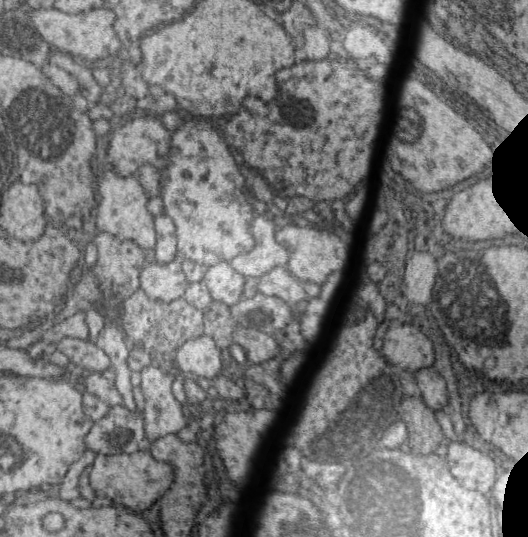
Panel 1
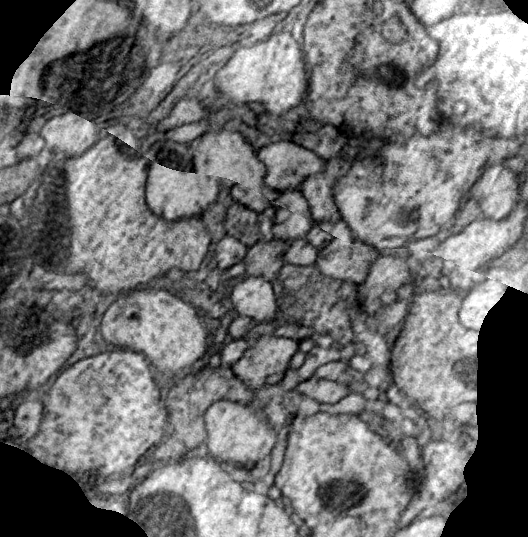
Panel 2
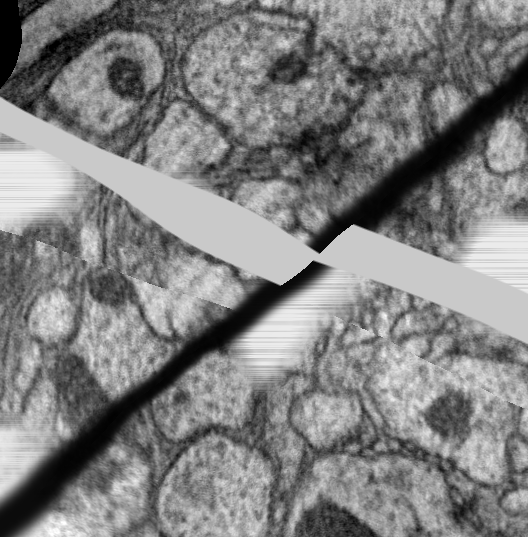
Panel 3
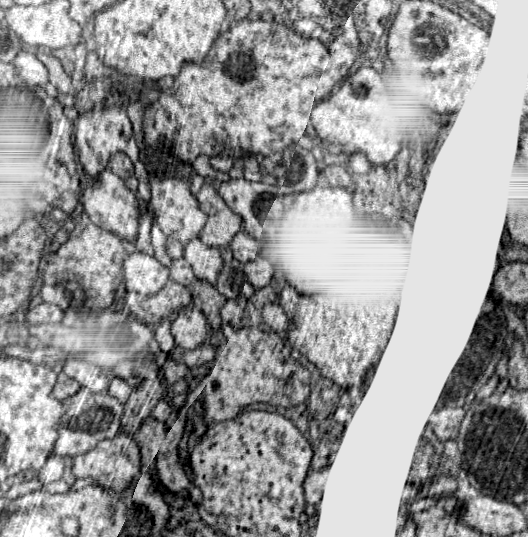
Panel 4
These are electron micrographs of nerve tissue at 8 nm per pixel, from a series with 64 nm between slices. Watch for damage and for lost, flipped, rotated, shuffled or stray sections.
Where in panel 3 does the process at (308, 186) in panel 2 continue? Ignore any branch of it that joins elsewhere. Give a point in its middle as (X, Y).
(314, 218)

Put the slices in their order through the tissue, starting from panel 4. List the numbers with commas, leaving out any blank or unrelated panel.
4, 1, 3, 2

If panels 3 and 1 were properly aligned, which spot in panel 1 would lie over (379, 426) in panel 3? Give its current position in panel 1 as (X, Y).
(75, 475)

